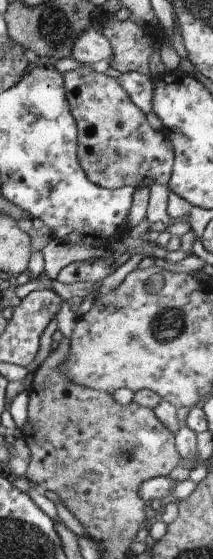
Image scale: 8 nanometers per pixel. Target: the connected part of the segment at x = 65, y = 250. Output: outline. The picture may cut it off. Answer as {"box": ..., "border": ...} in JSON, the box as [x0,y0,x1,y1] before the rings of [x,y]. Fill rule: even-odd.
{"box":[41,239,114,279],"border":[[[50,239],[41,249],[44,259],[43,273],[47,278],[54,279],[60,269],[69,263],[85,260],[91,257],[110,257],[114,253],[109,250],[96,247],[83,247],[83,245],[69,245],[69,243],[57,243]]]}

